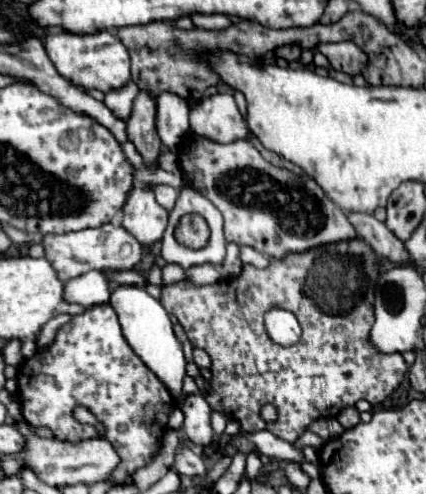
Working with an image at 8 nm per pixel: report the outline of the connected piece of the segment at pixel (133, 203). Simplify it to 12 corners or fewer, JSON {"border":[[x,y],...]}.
{"border":[[149,187],[133,189],[123,227],[143,245],[161,241],[169,211]]}

